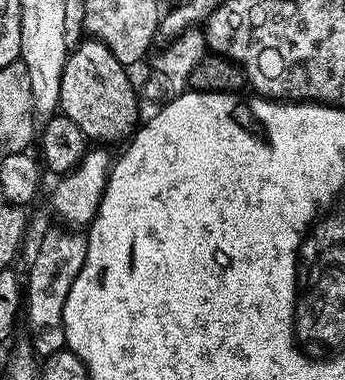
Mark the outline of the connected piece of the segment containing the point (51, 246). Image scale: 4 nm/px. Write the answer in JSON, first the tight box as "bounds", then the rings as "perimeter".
{"bounds":[23,231,88,359],"perimeter":[[[81,231],[61,232],[65,233],[49,233],[42,239],[29,265],[29,278],[26,276],[23,281],[23,329],[25,325],[29,332],[27,340],[41,359],[66,348],[63,307],[71,292],[71,283],[75,283],[75,275],[79,275],[87,259],[88,236]]]}

